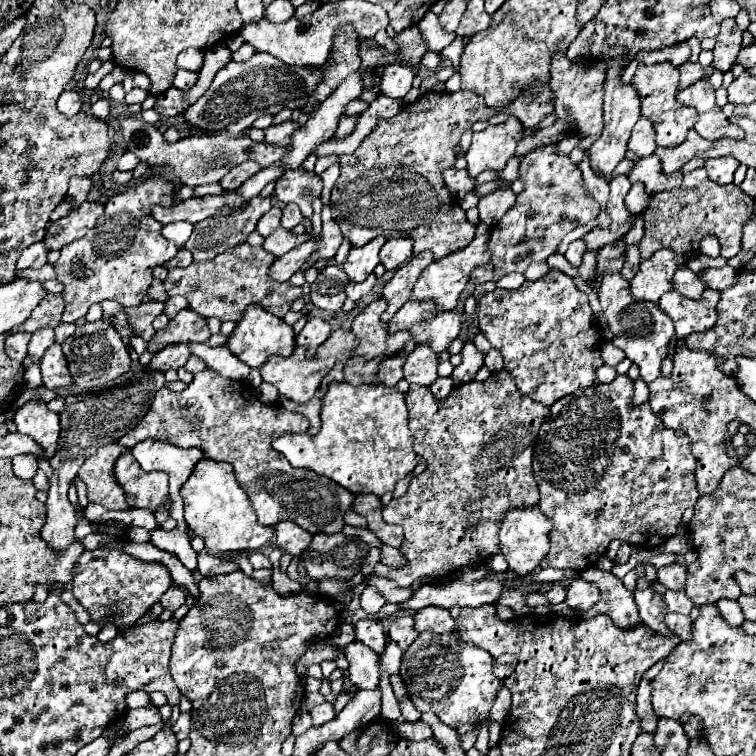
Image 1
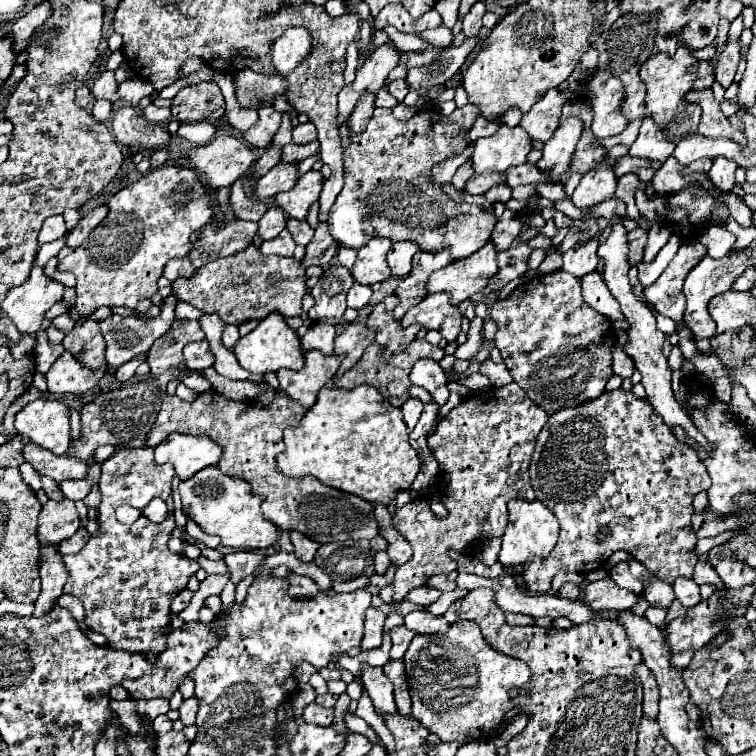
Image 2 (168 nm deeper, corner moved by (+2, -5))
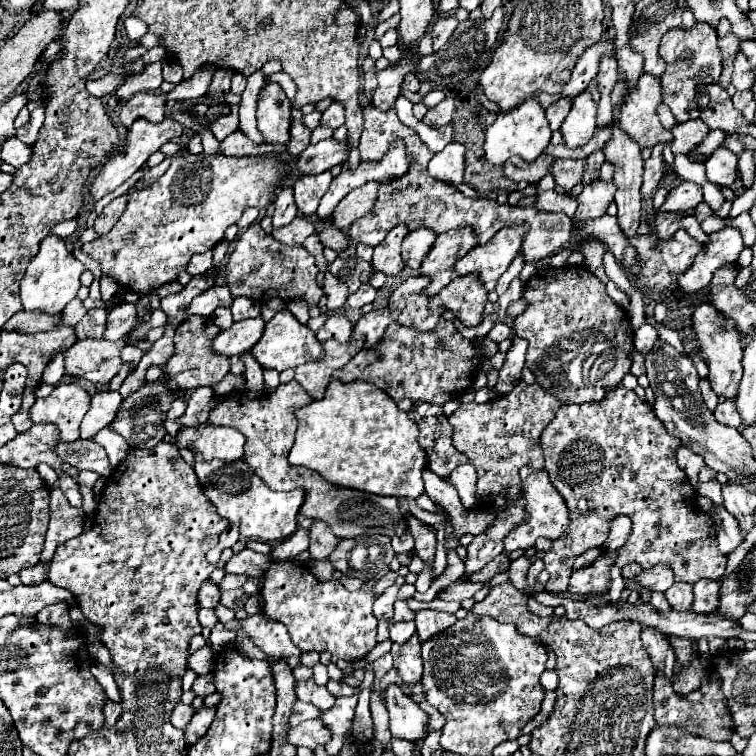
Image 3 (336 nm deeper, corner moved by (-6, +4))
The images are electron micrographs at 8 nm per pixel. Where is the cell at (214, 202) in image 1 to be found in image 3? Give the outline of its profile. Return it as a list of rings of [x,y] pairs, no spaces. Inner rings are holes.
[[[326,139],[316,145],[308,145],[296,159],[296,167],[298,173],[302,175],[318,175],[334,165],[342,165],[344,161],[346,161],[346,141]]]

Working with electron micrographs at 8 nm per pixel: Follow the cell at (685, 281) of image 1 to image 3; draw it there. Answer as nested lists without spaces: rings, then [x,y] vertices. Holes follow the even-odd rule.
[[[702,301],[694,307],[694,313],[692,313],[692,331],[696,335],[696,341],[700,345],[698,353],[700,357],[706,361],[710,373],[708,373],[708,379],[710,379],[710,385],[712,389],[724,397],[724,399],[734,399],[736,397],[736,389],[738,389],[738,381],[742,377],[742,343],[740,343],[740,333],[734,329],[734,323],[732,319],[724,317],[722,313],[718,313],[718,309],[712,307],[712,303],[708,301]]]

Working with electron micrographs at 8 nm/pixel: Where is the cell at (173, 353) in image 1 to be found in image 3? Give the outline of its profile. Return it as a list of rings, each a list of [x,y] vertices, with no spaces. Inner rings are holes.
[[[260,317],[234,323],[230,329],[226,329],[226,331],[218,333],[218,337],[214,337],[214,353],[232,357],[232,355],[250,351],[262,337],[262,331],[264,331],[264,321]]]

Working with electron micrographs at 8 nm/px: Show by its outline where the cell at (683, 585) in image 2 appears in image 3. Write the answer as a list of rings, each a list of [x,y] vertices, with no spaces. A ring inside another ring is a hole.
[[[696,581],[694,583],[694,603],[692,603],[692,611],[696,613],[714,613],[718,607],[718,589],[720,583],[716,581]]]

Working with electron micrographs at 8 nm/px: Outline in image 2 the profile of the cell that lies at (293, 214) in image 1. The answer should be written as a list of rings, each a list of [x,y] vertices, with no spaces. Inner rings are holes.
[[[294,218],[288,220],[288,226],[286,226],[286,228],[290,230],[294,242],[296,242],[296,244],[302,244],[302,246],[310,244],[310,240],[312,240],[312,236],[314,236],[314,230],[312,230],[306,222],[298,222],[298,220],[294,220]]]

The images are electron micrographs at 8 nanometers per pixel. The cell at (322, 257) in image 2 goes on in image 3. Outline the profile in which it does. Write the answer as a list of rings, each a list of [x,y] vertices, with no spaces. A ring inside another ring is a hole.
[[[366,183],[358,189],[350,191],[334,209],[330,221],[344,231],[354,219],[358,219],[370,211],[370,207],[376,201],[376,193],[378,193],[378,183]]]

